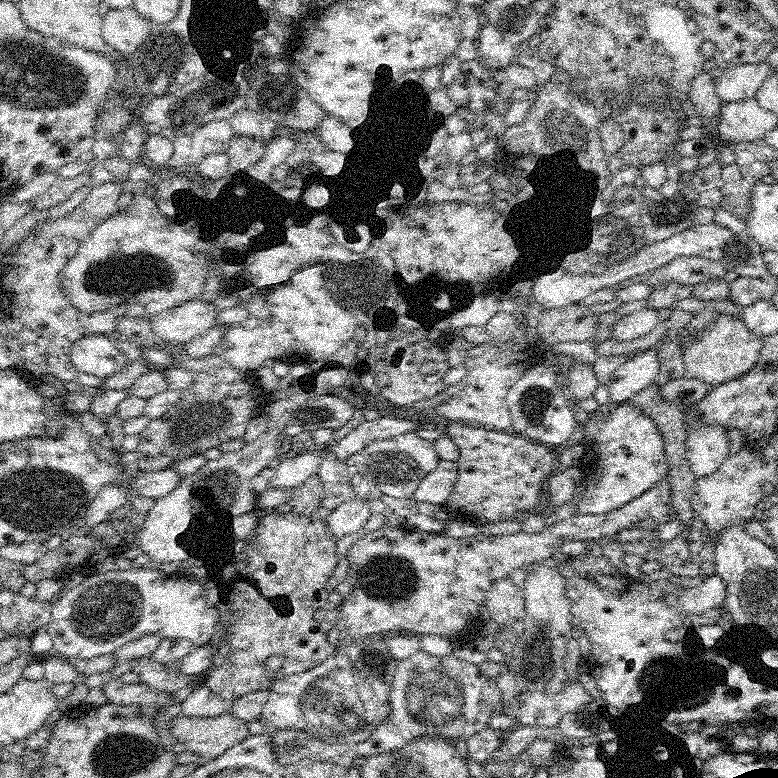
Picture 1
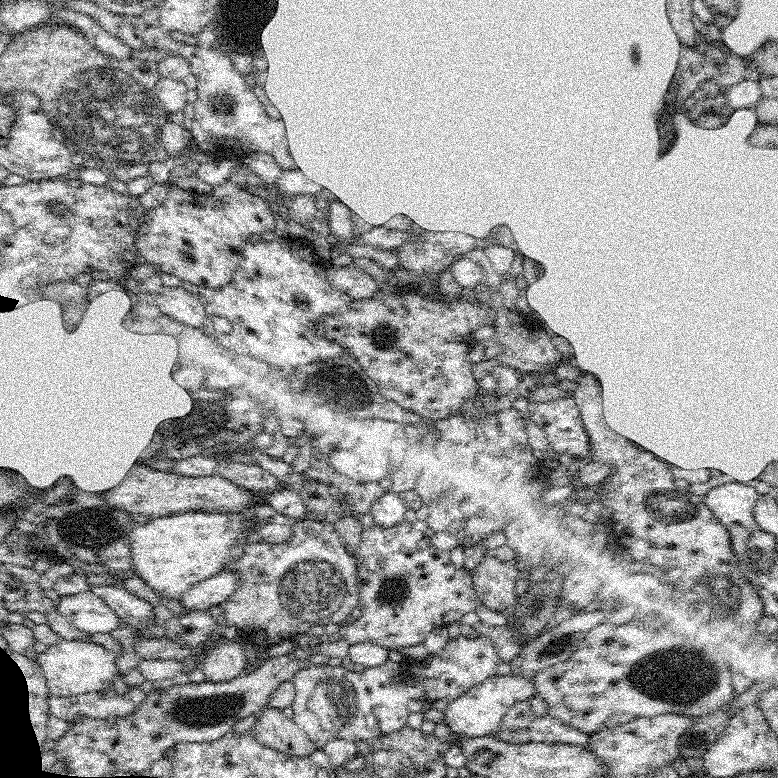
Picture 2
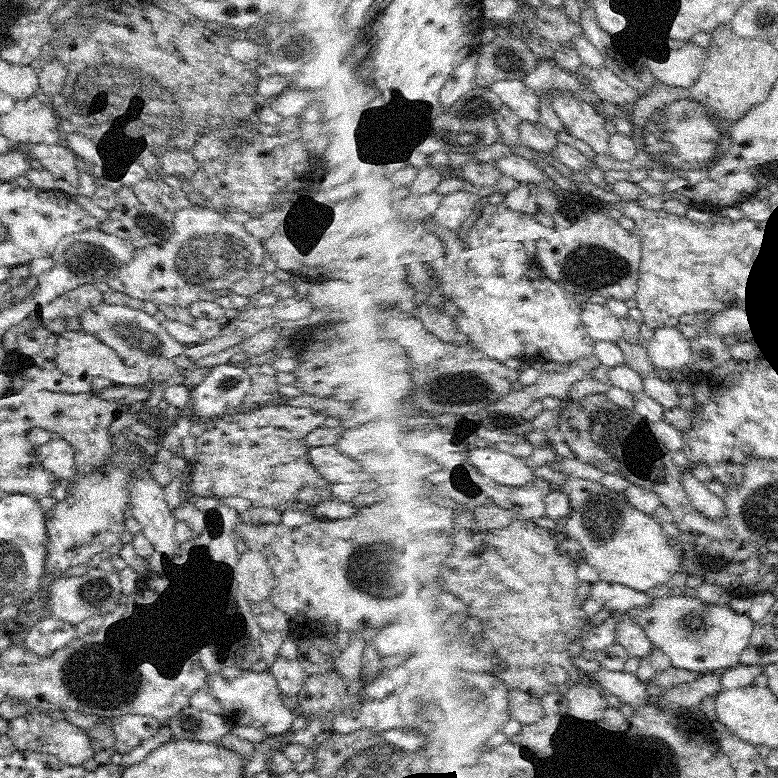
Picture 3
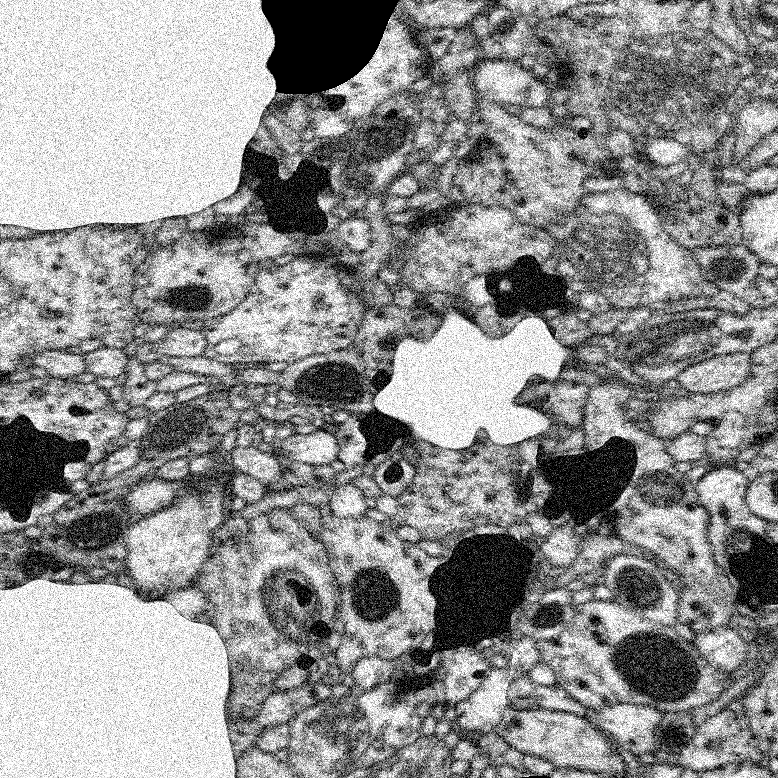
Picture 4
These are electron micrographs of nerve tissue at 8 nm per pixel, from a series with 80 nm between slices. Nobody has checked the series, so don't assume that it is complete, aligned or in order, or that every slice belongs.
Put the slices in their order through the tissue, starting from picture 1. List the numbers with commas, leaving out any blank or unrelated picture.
1, 3, 4, 2

